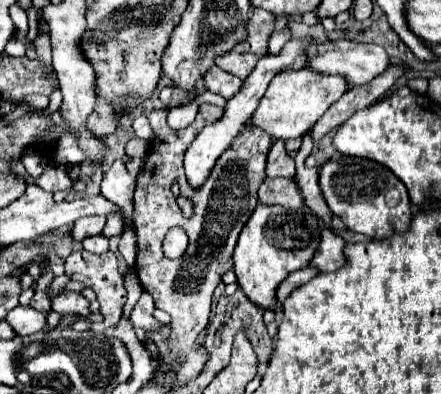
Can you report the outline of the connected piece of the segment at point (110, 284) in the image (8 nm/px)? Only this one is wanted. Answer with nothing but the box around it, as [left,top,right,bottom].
[65,249,126,334]

